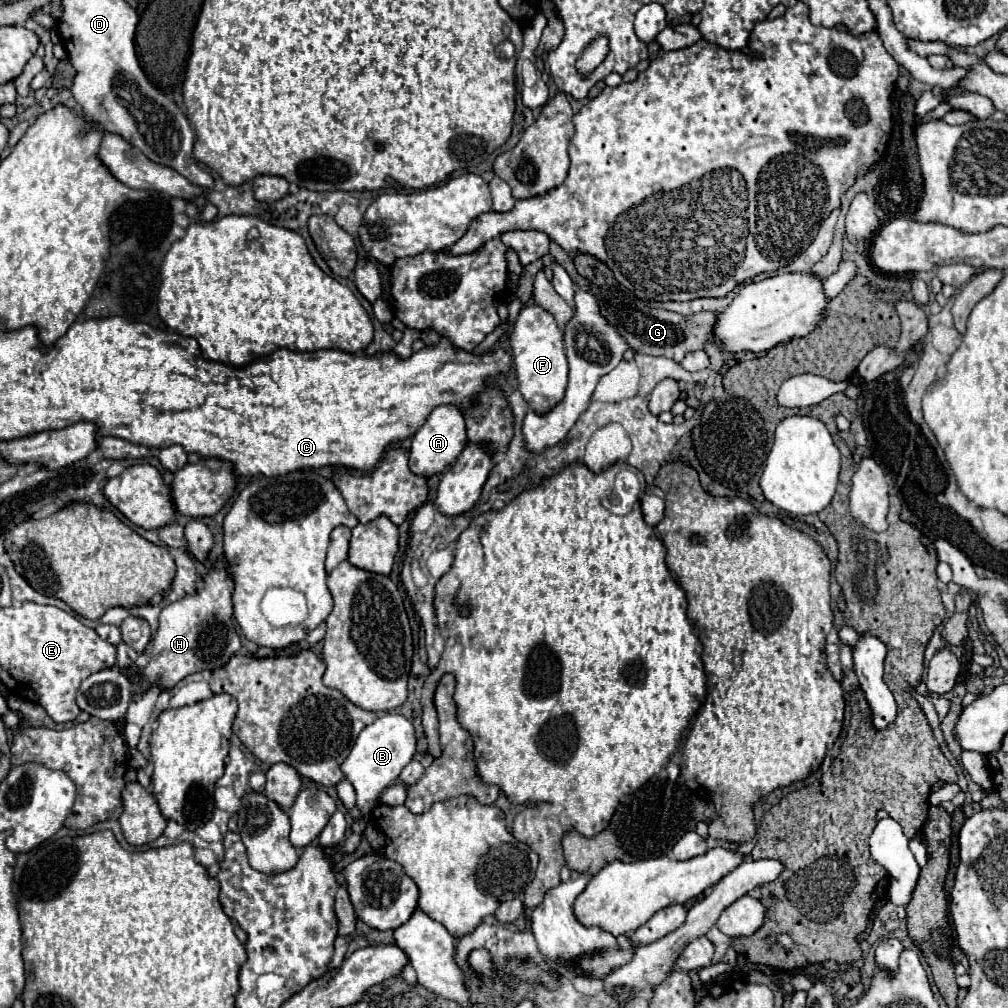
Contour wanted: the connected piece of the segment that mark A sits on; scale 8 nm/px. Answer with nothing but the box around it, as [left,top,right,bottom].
[409,404,469,476]

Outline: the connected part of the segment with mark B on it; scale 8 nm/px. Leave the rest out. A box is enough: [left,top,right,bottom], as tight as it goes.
[341,712,417,814]

